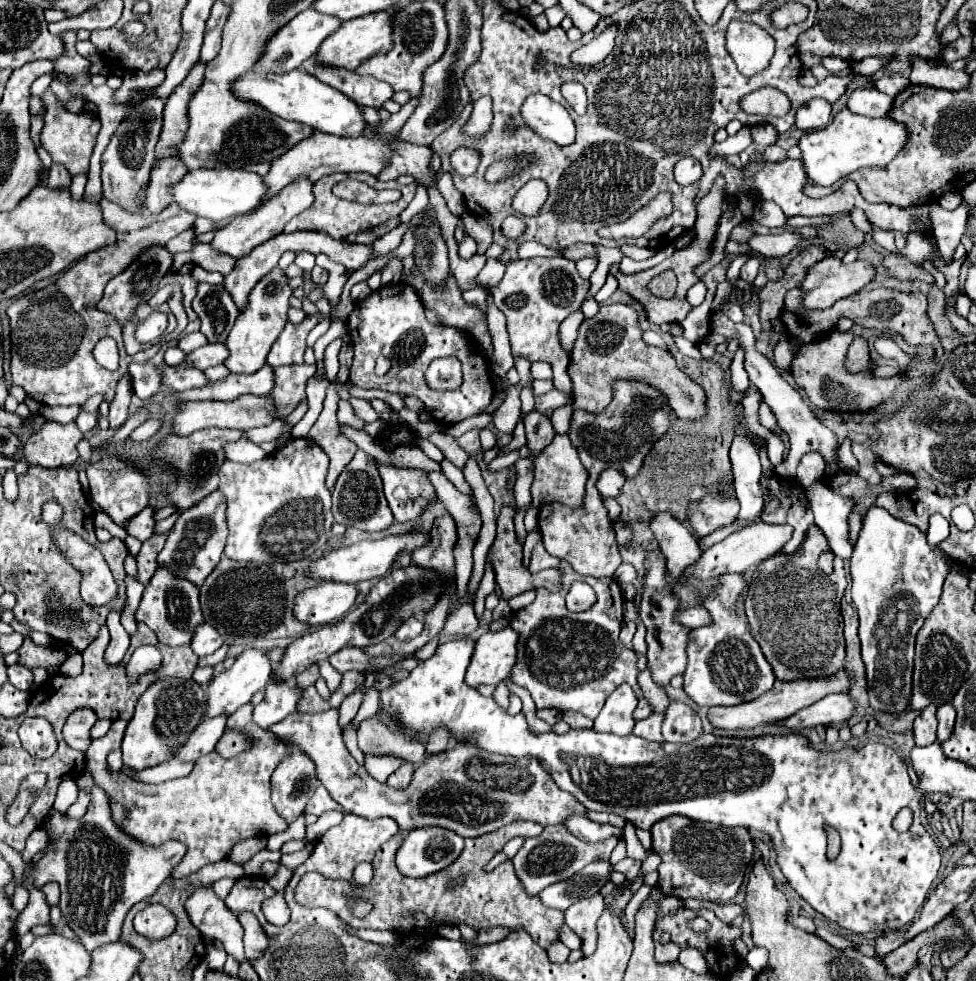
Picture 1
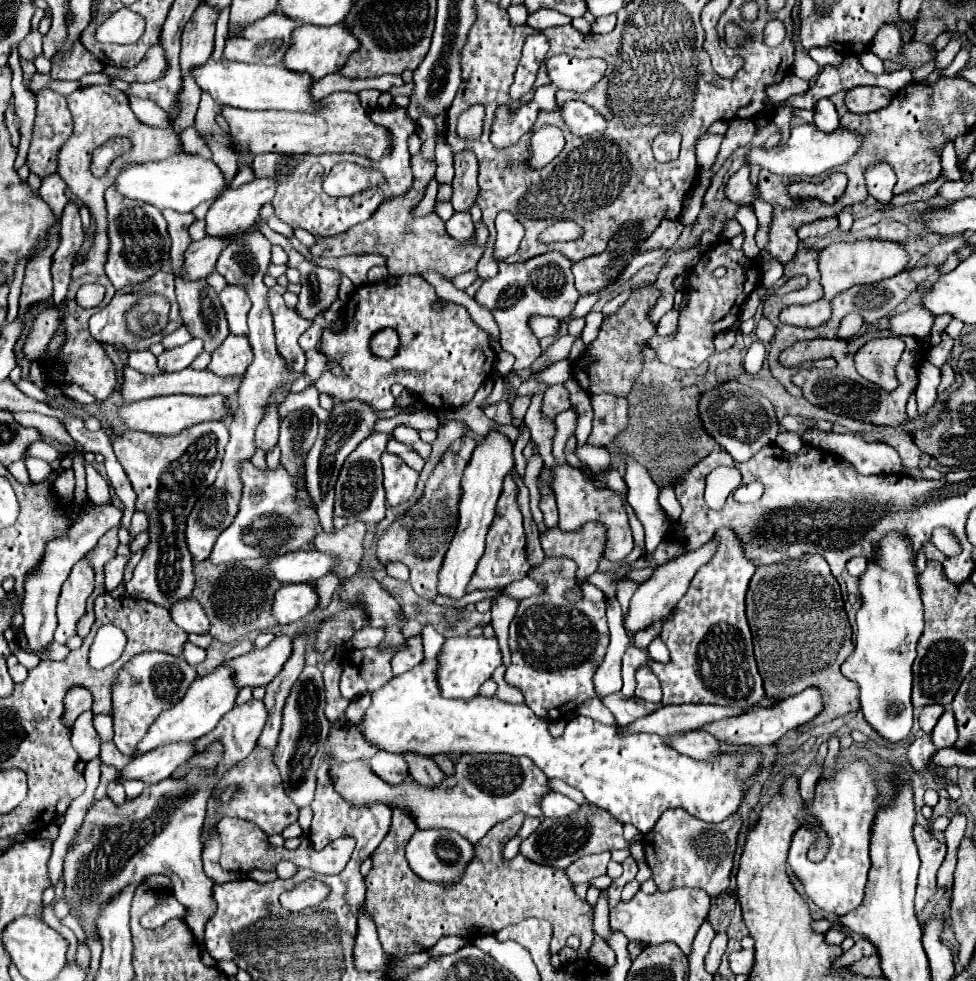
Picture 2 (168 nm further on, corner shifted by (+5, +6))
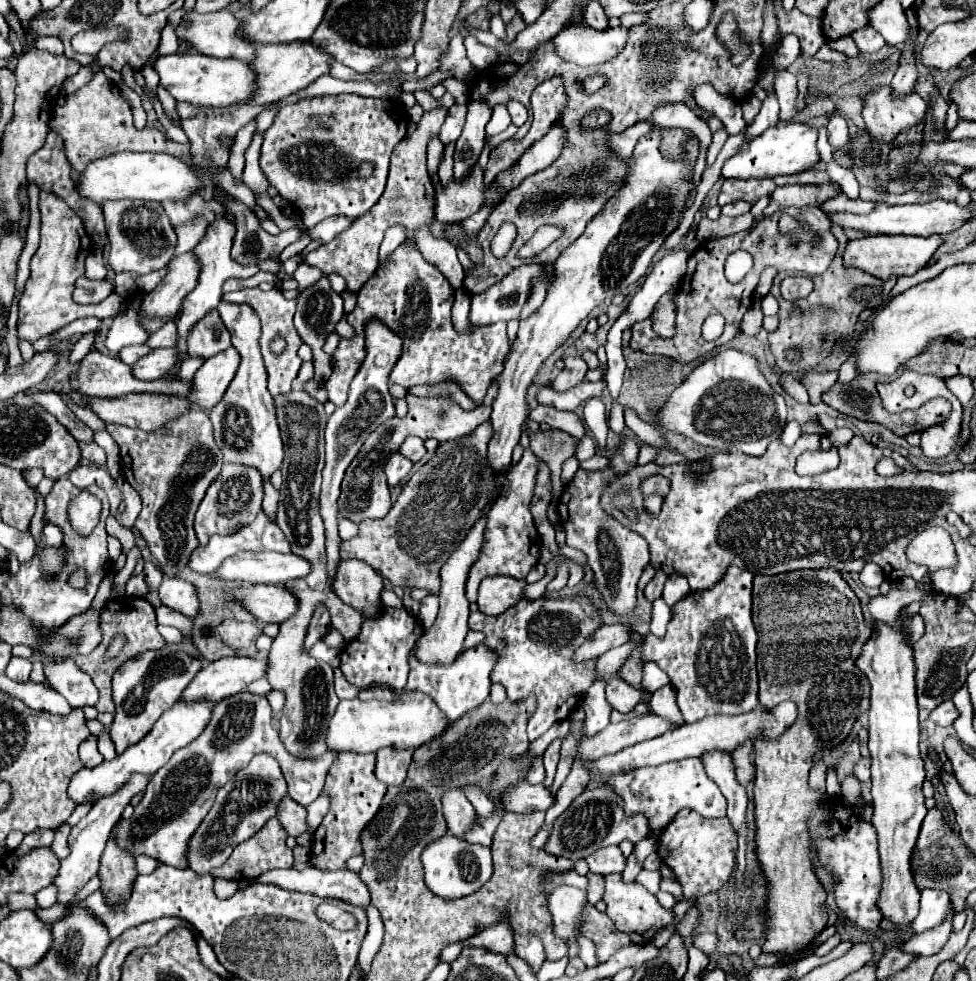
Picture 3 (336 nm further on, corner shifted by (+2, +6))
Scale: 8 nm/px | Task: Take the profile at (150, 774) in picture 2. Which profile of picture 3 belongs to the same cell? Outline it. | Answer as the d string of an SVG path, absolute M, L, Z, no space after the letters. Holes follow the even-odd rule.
M133 775L131 781L119 789L119 793L111 795L111 797L103 797L101 801L97 801L93 805L93 809L75 825L71 827L71 833L69 833L69 857L61 859L59 861L59 877L55 877L53 885L57 887L57 903L61 905L69 905L77 893L83 889L83 885L93 877L97 875L97 869L99 869L99 857L105 849L105 843L107 843L107 837L111 835L115 823L121 819L121 813L123 809L127 807L127 803L131 801L133 795L141 793L149 783L149 777L143 777L143 775Z

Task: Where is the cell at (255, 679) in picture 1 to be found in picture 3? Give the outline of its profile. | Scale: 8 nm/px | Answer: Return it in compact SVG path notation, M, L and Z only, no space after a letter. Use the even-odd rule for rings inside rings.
M177 701L171 709L167 709L159 719L157 723L153 725L153 729L135 745L127 747L123 751L123 755L117 755L113 761L103 761L101 765L93 767L93 769L81 769L73 775L71 783L69 783L69 797L71 801L75 801L77 805L83 805L83 803L95 803L99 801L101 797L109 797L111 793L117 793L133 773L143 773L143 775L153 775L159 767L163 767L171 755L189 745L191 741L195 741L205 725L209 723L211 719L211 703L205 703L205 701L197 701L197 703L185 703L185 701Z

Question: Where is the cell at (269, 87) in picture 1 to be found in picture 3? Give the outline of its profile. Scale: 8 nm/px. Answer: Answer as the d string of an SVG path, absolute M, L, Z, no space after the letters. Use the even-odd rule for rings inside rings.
M201 53L185 55L161 55L153 61L153 69L163 85L177 103L191 103L203 107L227 107L239 101L247 101L255 91L255 71L249 63L239 59L217 59Z

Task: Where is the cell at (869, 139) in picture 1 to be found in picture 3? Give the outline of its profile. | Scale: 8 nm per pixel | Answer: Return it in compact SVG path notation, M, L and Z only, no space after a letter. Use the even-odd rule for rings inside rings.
M787 123L775 125L753 137L745 151L727 159L721 175L725 179L759 179L759 177L779 177L779 175L797 175L819 163L819 151L815 149L815 127L805 123Z

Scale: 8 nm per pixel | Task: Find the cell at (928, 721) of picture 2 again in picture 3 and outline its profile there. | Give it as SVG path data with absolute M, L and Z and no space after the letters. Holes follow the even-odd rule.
M949 699L949 701L943 701L941 705L937 705L937 707L931 711L931 715L929 715L929 719L931 719L933 723L941 725L941 727L953 725L957 717L959 717L959 711L957 711L957 707L955 707L955 703L953 703L951 699Z

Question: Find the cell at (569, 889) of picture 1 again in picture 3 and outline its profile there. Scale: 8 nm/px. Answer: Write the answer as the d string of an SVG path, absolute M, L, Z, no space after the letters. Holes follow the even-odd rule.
M611 845L607 849L599 849L587 857L589 869L599 875L609 875L609 873L623 873L627 859L623 857L621 849L617 845Z

